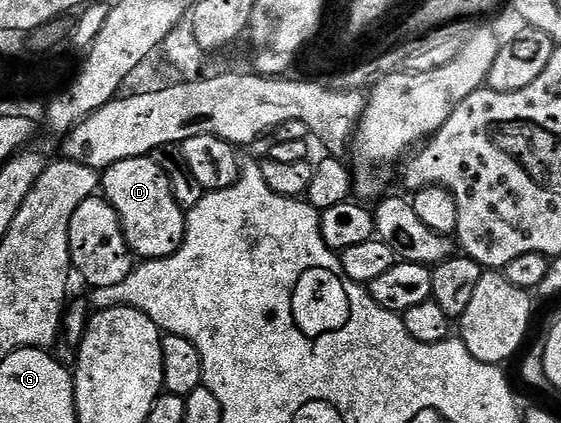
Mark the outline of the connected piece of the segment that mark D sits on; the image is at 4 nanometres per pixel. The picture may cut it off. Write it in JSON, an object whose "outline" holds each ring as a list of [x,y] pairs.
{"outline":[[[150,156],[125,158],[109,166],[101,176],[101,192],[117,210],[127,245],[136,257],[164,260],[183,245],[183,231],[187,229],[184,209],[173,198],[173,190],[169,190],[169,178],[161,174]]]}

